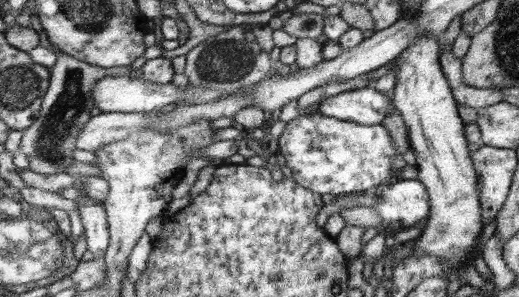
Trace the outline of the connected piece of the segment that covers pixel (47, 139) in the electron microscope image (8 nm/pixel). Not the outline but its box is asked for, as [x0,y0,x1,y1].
[18,50,132,175]

